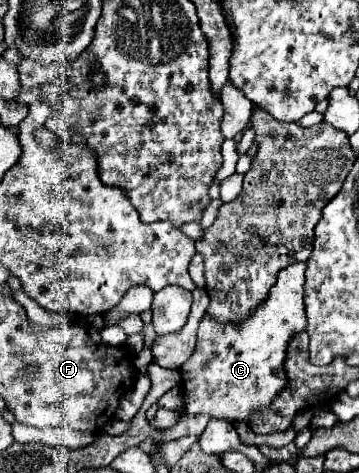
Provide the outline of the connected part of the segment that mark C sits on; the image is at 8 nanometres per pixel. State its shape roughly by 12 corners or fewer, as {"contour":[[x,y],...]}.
{"contour":[[307,262],[241,328],[199,324],[189,414],[249,420],[285,388]]}

